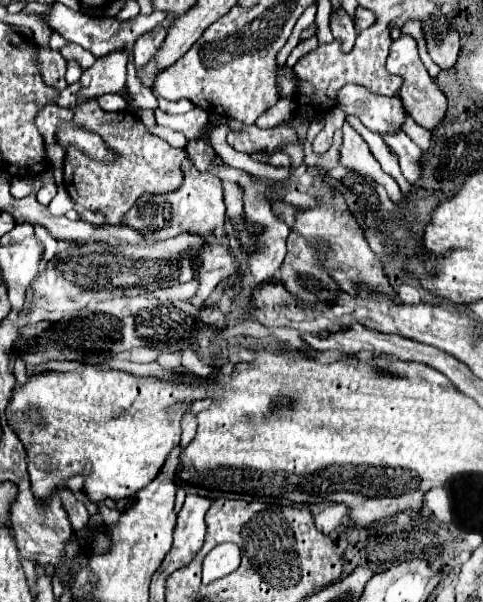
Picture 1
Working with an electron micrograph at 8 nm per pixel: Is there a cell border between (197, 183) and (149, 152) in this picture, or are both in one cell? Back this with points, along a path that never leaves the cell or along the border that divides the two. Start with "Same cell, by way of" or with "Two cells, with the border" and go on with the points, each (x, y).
Two cells, with the border (133, 207), (137, 205), (137, 200), (141, 199), (144, 195), (165, 195), (176, 192), (183, 185), (184, 172), (182, 171), (182, 163), (187, 161)

